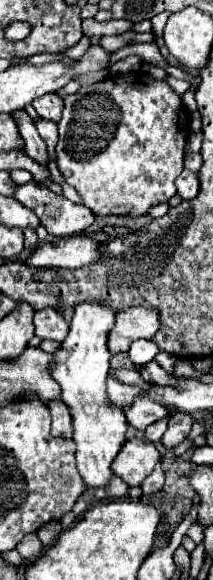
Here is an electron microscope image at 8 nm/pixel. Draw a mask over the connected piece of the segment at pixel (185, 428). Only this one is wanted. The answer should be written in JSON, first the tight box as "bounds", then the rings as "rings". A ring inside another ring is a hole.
{"bounds":[162,415,194,449],"rings":[[[172,415],[168,431],[162,437],[162,447],[170,449],[170,447],[176,447],[178,443],[186,441],[192,425],[194,425],[194,421],[188,415]]]}

